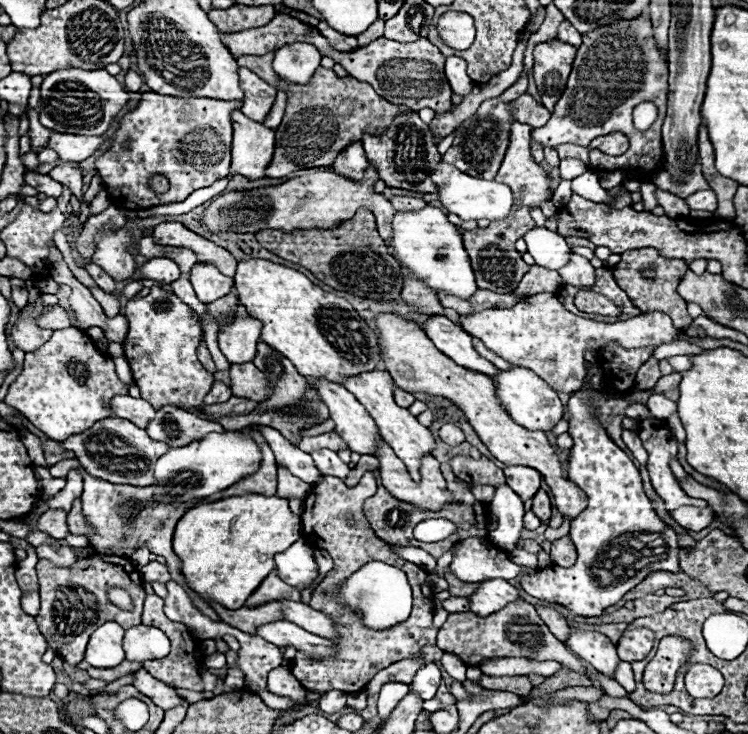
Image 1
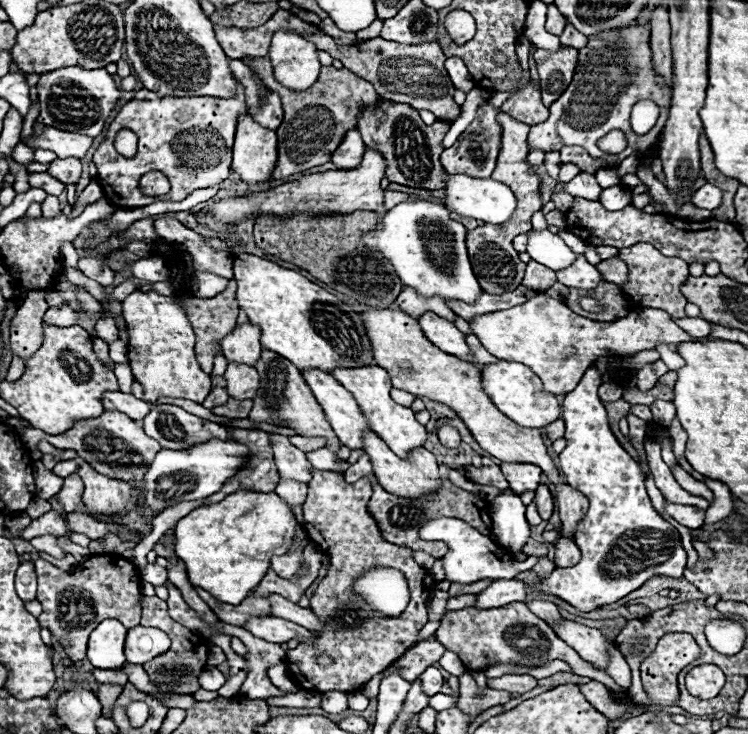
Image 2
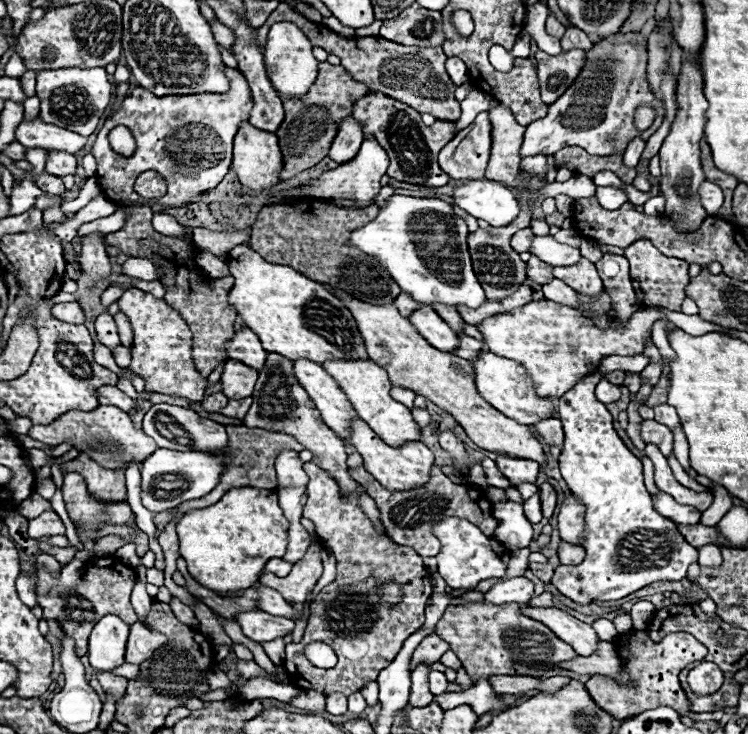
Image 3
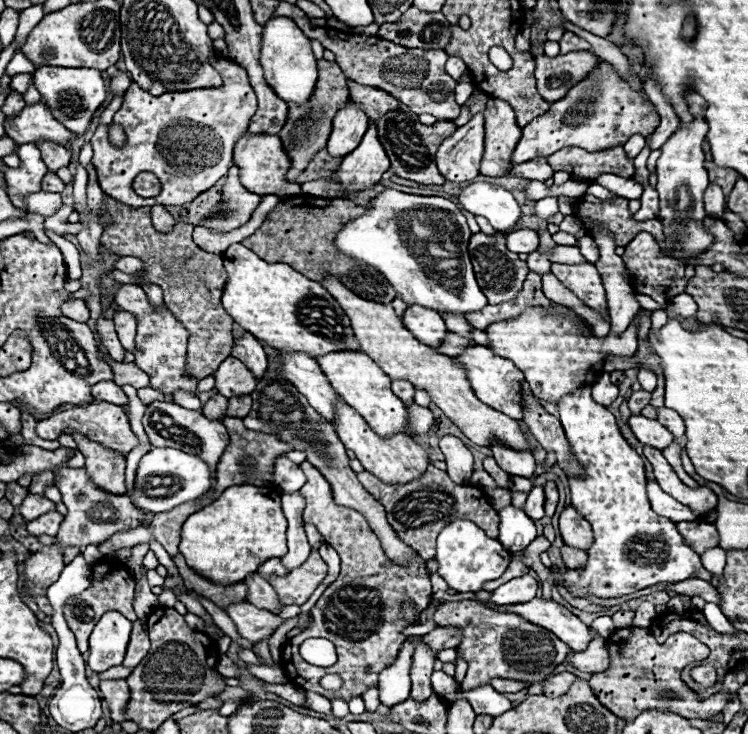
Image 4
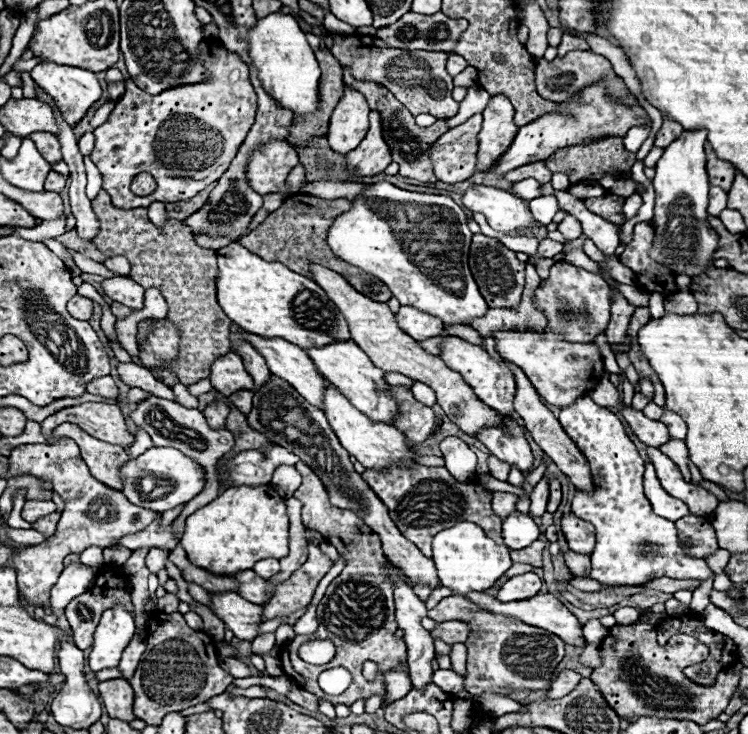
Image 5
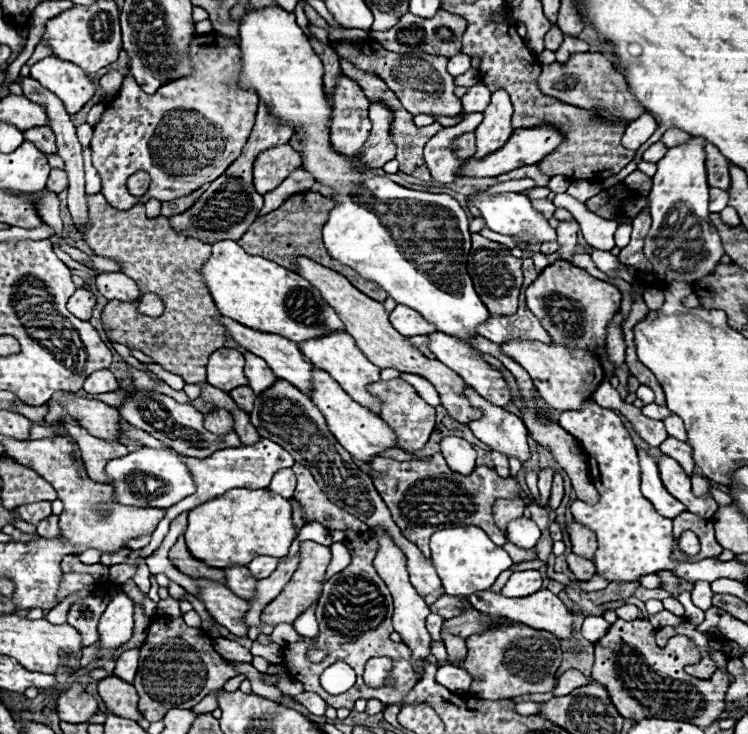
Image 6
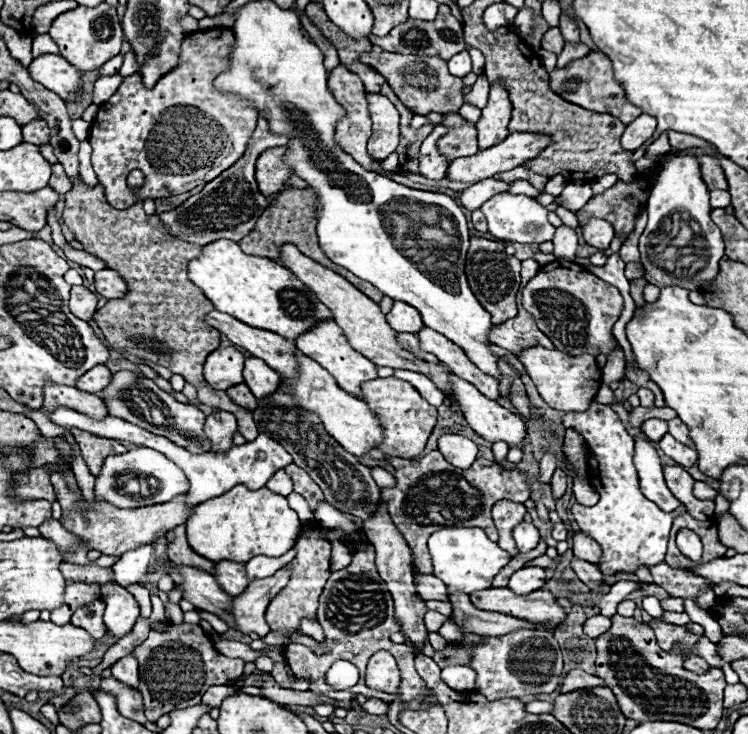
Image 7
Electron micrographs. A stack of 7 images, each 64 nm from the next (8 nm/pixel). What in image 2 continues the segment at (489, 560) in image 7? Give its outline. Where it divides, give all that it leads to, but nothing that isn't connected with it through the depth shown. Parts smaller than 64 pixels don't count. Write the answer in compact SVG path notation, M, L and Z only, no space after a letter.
M436 518L436 520L430 520L426 522L422 528L420 528L420 536L424 540L442 540L446 542L448 546L448 552L444 554L441 559L443 562L442 568L444 568L444 580L452 582L452 584L474 584L478 580L502 580L502 578L514 578L518 572L524 572L524 570L530 570L536 562L538 562L538 556L528 556L528 560L524 562L514 562L512 560L512 554L498 546L492 538L480 534L478 530L474 530L470 524L458 520L458 518Z

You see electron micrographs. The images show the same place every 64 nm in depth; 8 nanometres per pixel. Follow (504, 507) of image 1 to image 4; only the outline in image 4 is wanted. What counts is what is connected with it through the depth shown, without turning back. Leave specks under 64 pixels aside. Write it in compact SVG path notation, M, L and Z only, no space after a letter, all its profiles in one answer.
M508 506L498 514L500 514L500 536L498 536L498 540L506 546L506 550L520 552L538 536L534 520L528 518L524 510Z

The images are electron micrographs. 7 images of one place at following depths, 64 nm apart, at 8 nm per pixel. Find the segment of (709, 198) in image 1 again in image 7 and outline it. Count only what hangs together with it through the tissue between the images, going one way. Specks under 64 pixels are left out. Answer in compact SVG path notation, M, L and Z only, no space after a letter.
M712 190L710 204L712 204L712 208L726 208L726 206L730 206L730 194L726 190Z

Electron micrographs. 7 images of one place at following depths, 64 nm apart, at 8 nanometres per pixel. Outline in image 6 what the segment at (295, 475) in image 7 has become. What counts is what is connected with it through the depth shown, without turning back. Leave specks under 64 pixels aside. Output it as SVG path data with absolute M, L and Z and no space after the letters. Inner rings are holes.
M294 464L292 466L294 474L296 474L296 480L298 480L298 486L296 486L296 492L294 492L294 498L302 502L304 506L304 512L308 516L308 522L320 522L328 528L332 540L338 540L338 542L344 542L348 548L350 548L350 554L352 554L352 564L334 574L326 584L324 584L324 592L318 600L318 606L316 606L316 618L320 622L320 636L316 640L310 640L310 638L304 638L304 642L296 642L296 644L288 644L282 652L284 656L284 666L288 668L288 672L292 674L294 680L302 682L306 686L308 692L316 692L318 696L322 696L332 708L348 708L352 710L354 708L354 702L358 698L376 698L384 704L402 704L408 696L408 692L418 684L418 678L416 678L416 672L412 668L412 652L406 644L402 642L392 642L390 640L390 634L394 632L392 628L392 596L388 592L388 588L384 586L382 580L372 580L376 578L376 570L372 566L372 560L378 552L378 544L376 540L370 538L370 528L358 520L356 516L344 512L342 508L334 506L328 502L328 498L324 496L324 492L320 490L320 486L314 482L312 474L300 466L300 464ZM326 516L332 516L330 520L326 520ZM376 592L380 596L376 596ZM310 646L318 646L322 650L326 650L326 658L322 662L310 662L306 660L306 650ZM374 656L390 656L394 660L394 668L396 668L396 676L394 676L394 684L386 686L386 688L368 688L362 680L362 672L364 672L364 664L374 658ZM336 660L344 660L348 662L356 674L358 674L358 680L356 684L344 692L344 694L328 694L322 686L320 686L320 674L330 666L334 664Z

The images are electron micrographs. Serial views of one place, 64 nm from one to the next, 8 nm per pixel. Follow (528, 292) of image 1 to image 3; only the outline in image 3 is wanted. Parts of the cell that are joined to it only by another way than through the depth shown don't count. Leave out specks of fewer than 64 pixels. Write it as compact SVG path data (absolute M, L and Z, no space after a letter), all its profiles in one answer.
M530 256L526 272L528 272L528 278L532 278L538 284L546 284L552 280L552 266L542 262L538 256Z

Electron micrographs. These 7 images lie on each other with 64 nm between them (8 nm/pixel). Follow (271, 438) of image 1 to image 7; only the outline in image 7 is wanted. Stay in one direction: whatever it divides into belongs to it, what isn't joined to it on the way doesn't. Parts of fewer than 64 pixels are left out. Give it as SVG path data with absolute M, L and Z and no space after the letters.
M278 470L272 474L272 478L266 482L266 488L272 490L274 494L282 494L288 496L292 492L292 480L284 470Z

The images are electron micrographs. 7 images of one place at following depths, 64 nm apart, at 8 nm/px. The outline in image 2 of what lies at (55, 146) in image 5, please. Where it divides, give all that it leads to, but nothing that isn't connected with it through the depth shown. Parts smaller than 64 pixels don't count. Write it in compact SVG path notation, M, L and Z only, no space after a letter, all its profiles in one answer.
M56 158L48 164L48 174L60 182L78 182L80 178L80 160L78 158Z

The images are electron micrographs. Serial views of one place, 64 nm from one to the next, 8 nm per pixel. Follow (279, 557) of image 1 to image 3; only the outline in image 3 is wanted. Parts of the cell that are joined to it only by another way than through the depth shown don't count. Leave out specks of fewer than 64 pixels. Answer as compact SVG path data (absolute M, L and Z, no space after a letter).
M270 558L270 562L266 562L262 572L272 572L276 576L288 576L290 570L292 570L292 564L284 562L282 558Z

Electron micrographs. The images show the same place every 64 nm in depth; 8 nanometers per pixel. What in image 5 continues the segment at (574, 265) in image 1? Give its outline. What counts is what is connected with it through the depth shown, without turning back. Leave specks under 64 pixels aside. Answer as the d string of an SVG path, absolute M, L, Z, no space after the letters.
M556 262L550 268L550 276L540 280L540 286L534 290L532 302L546 316L554 334L566 338L568 342L590 344L608 326L612 306L610 296L612 288L600 276L566 262Z

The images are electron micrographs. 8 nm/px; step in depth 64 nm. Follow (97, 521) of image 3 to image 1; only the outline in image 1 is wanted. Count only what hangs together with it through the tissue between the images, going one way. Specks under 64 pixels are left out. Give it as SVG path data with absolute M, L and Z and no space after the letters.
M72 470L68 476L66 476L66 486L52 498L46 500L46 504L50 508L62 508L62 510L70 510L72 508L72 502L76 498L80 498L82 494L82 474L78 470Z

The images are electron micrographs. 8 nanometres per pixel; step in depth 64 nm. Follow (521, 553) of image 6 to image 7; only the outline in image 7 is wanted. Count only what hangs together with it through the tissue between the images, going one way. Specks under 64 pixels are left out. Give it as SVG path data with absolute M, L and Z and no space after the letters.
M500 500L494 504L492 508L492 518L494 524L498 528L500 540L498 544L502 546L502 550L506 550L510 556L516 556L516 542L512 538L512 530L518 522L524 520L526 516L526 506L520 502L512 502L512 500Z

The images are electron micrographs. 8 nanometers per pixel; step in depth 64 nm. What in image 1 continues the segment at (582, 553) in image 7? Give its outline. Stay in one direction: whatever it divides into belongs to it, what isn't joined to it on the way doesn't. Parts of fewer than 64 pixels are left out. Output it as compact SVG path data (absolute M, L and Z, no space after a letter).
M378 314L376 334L380 336L380 360L386 364L398 388L406 392L426 392L430 396L442 396L450 402L456 402L456 406L464 412L474 432L494 458L498 458L506 466L532 466L544 476L546 484L552 488L554 504L562 516L576 518L588 506L586 494L568 480L556 448L548 444L546 434L518 426L500 406L494 386L486 374L476 374L474 370L458 366L452 358L446 358L416 326L416 322L410 322L398 314Z

